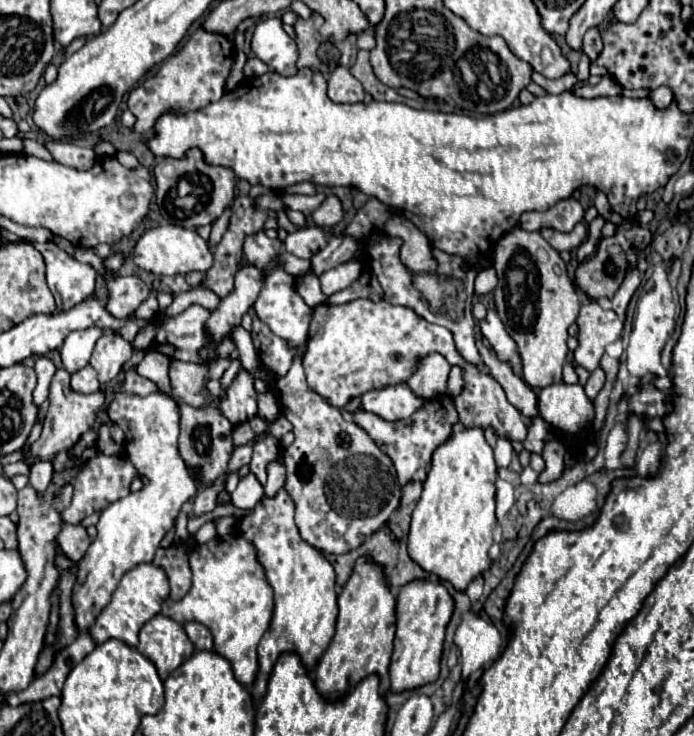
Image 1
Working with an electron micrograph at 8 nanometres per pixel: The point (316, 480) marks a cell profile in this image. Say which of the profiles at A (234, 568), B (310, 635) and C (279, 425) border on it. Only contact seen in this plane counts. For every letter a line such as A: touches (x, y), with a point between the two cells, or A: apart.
A: apart
B: touches (298, 526)
C: touches (289, 421)

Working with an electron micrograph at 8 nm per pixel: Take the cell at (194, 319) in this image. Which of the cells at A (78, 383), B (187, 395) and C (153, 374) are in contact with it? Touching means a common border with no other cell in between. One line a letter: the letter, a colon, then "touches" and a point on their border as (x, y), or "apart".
A: apart
B: touches (187, 361)
C: touches (167, 356)

